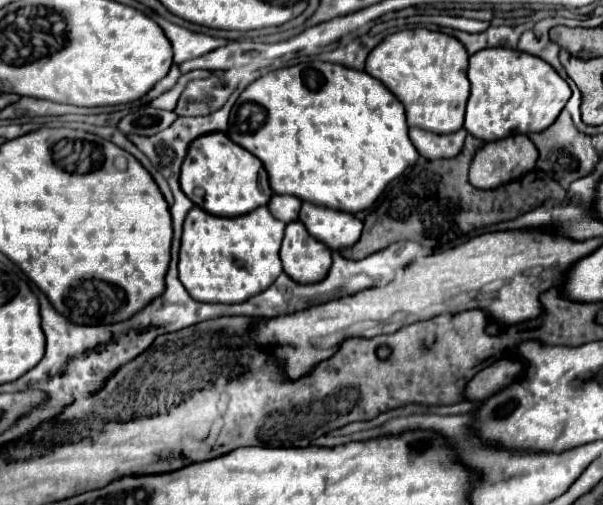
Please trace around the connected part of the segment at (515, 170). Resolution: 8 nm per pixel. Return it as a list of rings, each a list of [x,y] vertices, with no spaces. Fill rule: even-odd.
[[[510,135],[506,139],[500,139],[500,141],[494,141],[494,143],[486,143],[474,155],[474,161],[470,165],[470,183],[474,187],[480,187],[480,189],[502,187],[502,185],[526,175],[528,171],[532,171],[536,159],[538,159],[538,151],[536,151],[534,143],[526,135]]]

